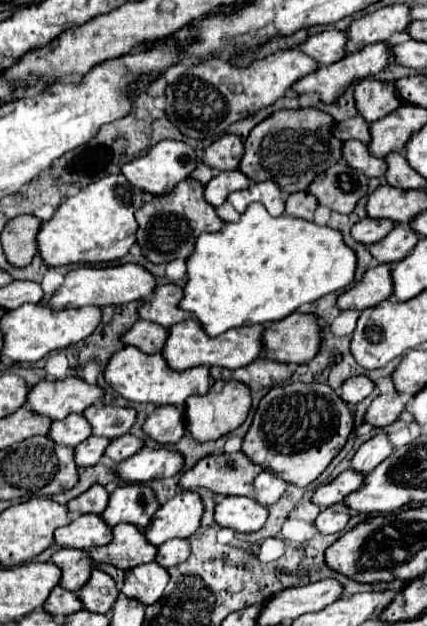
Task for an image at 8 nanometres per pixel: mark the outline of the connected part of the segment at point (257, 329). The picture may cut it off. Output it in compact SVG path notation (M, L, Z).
M191 318L191 320L179 322L179 324L169 328L169 336L165 340L161 354L167 360L167 366L175 368L175 372L183 372L183 370L193 368L193 366L221 366L221 368L237 370L245 364L251 364L261 354L263 326L259 326L259 324L257 326L233 328L233 330L227 330L215 338L207 336L203 332L203 328L199 328L199 326L201 324L195 318Z

